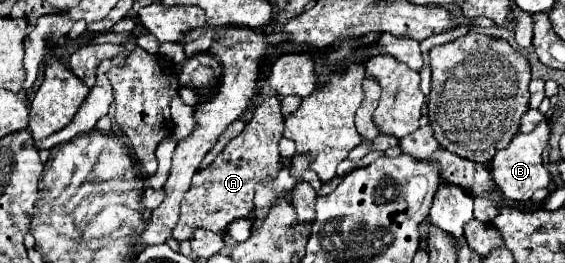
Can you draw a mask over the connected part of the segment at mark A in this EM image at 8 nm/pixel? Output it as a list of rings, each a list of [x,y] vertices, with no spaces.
[[[276,97],[264,99],[264,103],[254,109],[252,121],[246,125],[244,133],[234,137],[224,151],[214,159],[214,163],[202,171],[198,171],[192,179],[190,191],[182,199],[180,221],[172,231],[176,241],[190,239],[190,231],[206,229],[222,233],[234,219],[248,217],[254,209],[252,199],[258,183],[266,183],[274,179],[278,171],[284,167],[278,143],[282,139],[284,119],[280,113],[280,103]]]

